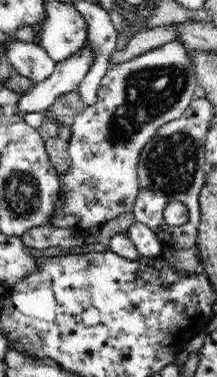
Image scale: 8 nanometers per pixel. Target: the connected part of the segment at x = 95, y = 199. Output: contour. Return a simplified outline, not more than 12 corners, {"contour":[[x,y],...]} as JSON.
{"contour":[[176,40],[111,66],[71,118],[64,206],[83,234],[133,212],[141,150],[197,80]]}

